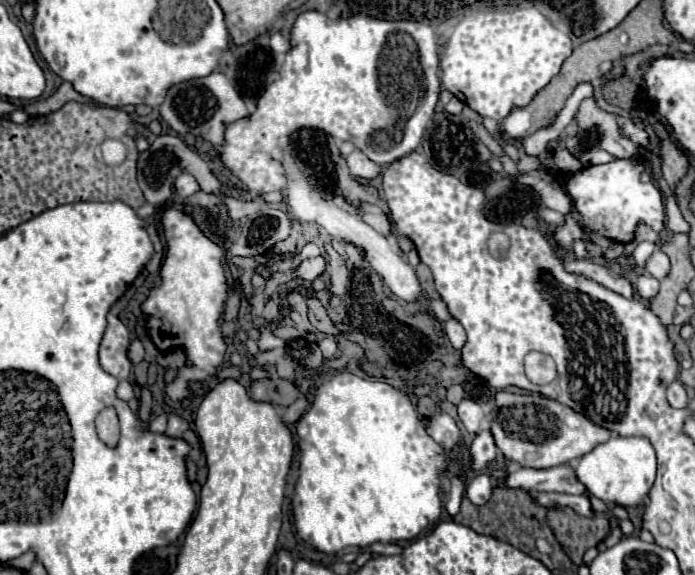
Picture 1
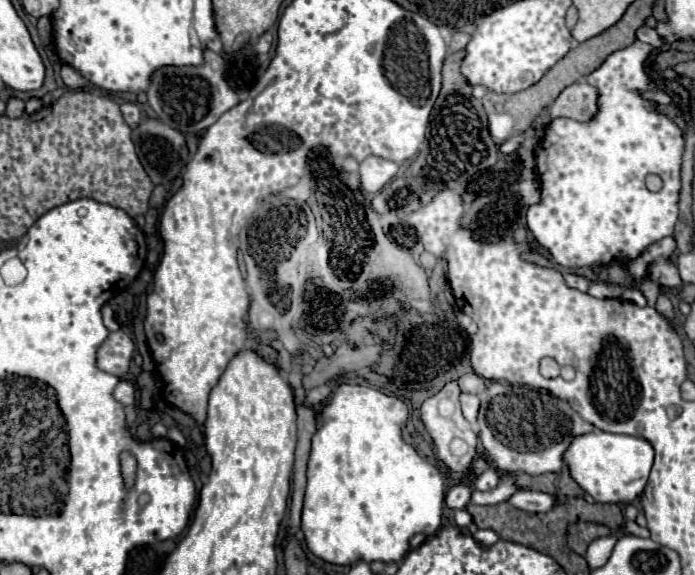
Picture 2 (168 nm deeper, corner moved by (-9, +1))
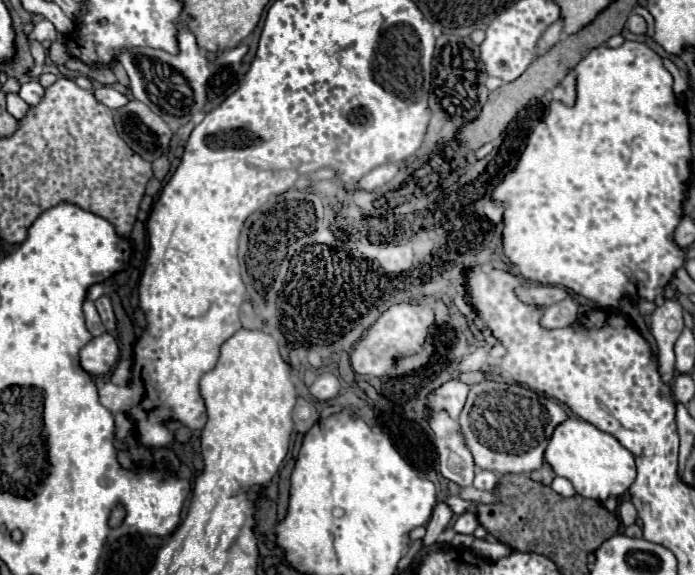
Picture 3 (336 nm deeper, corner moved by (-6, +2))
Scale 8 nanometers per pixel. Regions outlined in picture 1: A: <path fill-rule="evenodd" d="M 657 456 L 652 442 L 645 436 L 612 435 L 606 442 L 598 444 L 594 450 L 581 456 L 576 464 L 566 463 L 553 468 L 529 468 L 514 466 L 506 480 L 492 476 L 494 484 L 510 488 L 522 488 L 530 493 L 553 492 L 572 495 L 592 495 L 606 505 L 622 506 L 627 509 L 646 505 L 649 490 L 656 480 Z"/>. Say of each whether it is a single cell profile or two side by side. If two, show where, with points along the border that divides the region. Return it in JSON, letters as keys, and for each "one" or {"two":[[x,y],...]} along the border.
{"A":{"two":[[575,464],[575,475],[588,493]]}}

